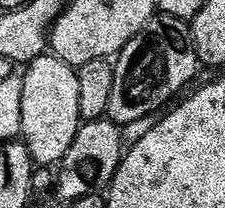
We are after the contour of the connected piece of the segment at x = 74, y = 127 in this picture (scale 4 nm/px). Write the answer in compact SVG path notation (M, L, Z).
M53 53L37 57L24 71L27 72L21 75L21 139L34 163L54 168L63 162L65 153L69 153L69 145L73 145L81 126L81 96L77 86L79 72Z

